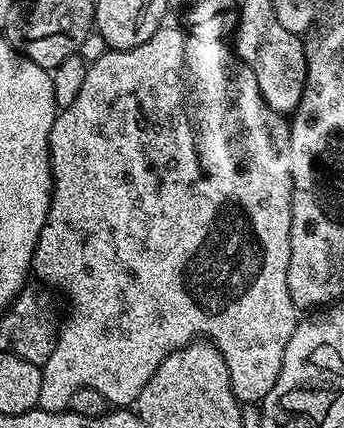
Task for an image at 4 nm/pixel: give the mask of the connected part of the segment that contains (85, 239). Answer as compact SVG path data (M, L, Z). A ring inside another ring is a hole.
M164 25L160 27L149 41L137 45L133 49L124 51L104 50L104 55L99 55L94 60L90 60L87 72L85 73L85 82L81 85L77 98L74 99L73 105L62 108L56 114L51 132L49 133L49 157L51 158L51 204L49 213L45 217L45 225L41 225L41 233L37 237L35 252L31 258L34 278L39 278L43 283L52 283L55 287L60 287L67 294L67 303L71 308L67 311L67 320L60 322L57 327L55 336L55 347L51 350L51 356L47 362L42 364L41 370L41 397L39 398L38 410L40 411L66 411L70 408L73 393L77 389L97 389L107 398L108 404L114 405L119 409L127 409L136 402L141 391L145 388L146 383L157 372L158 366L170 354L173 354L181 347L189 346L195 340L206 340L214 344L214 347L221 353L225 365L228 366L229 377L231 378L232 392L243 405L262 404L263 398L277 385L277 377L281 373L281 365L285 357L285 345L289 345L289 337L293 337L295 325L297 322L297 308L293 297L289 297L289 233L291 232L291 206L293 205L293 161L289 153L289 141L291 140L291 124L284 116L278 115L269 105L265 105L265 97L257 89L257 77L253 77L253 69L240 61L239 56L224 41L201 41L193 37L186 30L178 31L175 27Z

